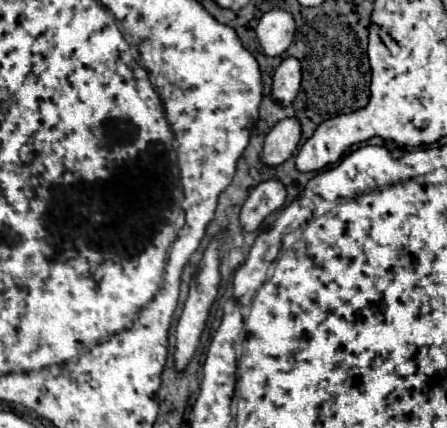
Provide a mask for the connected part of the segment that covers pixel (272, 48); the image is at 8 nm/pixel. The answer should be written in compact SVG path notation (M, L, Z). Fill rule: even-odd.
M278 8L266 12L256 26L256 36L258 36L260 48L270 58L280 56L290 46L294 32L296 32L296 24L294 24L292 16Z

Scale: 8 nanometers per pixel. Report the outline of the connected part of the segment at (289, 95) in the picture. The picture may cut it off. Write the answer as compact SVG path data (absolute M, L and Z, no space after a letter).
M284 58L272 78L272 100L280 106L290 106L300 86L300 62L296 58Z

